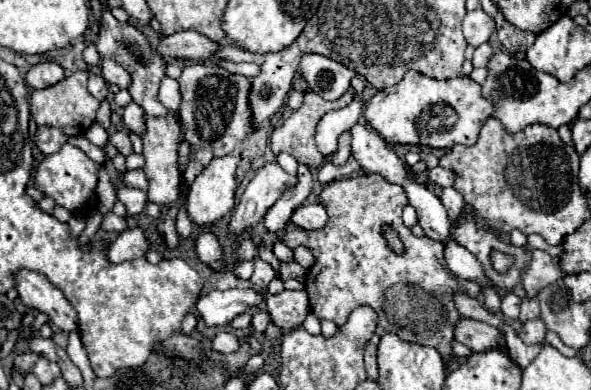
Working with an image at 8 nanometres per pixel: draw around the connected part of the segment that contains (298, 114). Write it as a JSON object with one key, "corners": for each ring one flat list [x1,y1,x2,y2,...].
{"corners":[[310,88,306,90,306,96,304,96,304,104,294,110,282,126,274,128,272,136,270,136,270,148,274,154,280,154,280,152,288,152,292,154,300,164,306,164,306,166,316,166,320,168,322,166,322,154,316,150,316,142,314,142,314,132,316,132,316,124,320,122,320,118,326,114,326,112,332,112,332,110,340,110,344,106,348,106,350,102,354,100,354,92,348,90,344,96,340,96,338,100,324,100,322,96,318,96,316,92,312,92]]}

